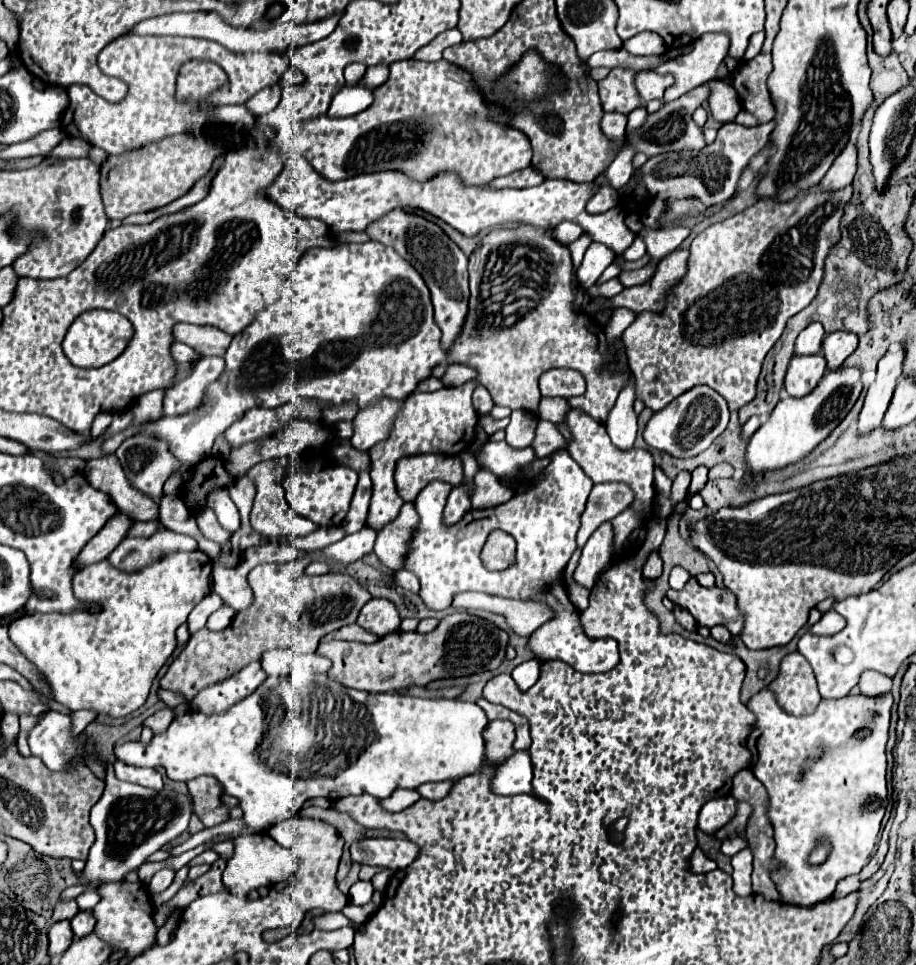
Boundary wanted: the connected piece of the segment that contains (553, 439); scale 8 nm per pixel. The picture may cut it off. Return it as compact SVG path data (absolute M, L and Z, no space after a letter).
M540 420L536 426L536 436L534 436L530 448L534 448L536 458L544 458L544 456L560 450L564 444L566 444L566 440L560 434L560 430L552 422Z

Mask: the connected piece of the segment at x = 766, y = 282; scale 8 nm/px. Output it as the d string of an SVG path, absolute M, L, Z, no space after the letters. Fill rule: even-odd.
M814 186L806 196L796 196L796 200L788 202L762 198L744 212L700 232L690 246L688 272L668 294L664 312L640 314L622 336L628 368L636 376L638 398L654 412L660 412L680 394L698 384L706 384L726 398L730 412L752 402L766 354L782 336L786 322L804 310L818 292L824 276L824 260L830 248L840 240L840 220L850 196L852 186L834 192ZM650 364L658 366L658 378L654 382L642 378L642 370Z

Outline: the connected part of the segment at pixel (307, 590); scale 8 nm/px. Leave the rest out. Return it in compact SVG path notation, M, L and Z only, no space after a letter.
M302 556L286 564L258 564L252 568L248 574L248 584L254 592L250 608L238 612L232 624L220 632L212 632L208 628L198 630L172 662L172 678L162 678L160 688L182 692L192 700L202 688L226 680L246 664L260 660L270 648L288 648L290 644L300 642L306 646L308 630L310 652L316 652L322 636L354 624L360 608L372 598L370 592L348 574L330 572L324 576L306 576L304 568L308 564L310 558Z

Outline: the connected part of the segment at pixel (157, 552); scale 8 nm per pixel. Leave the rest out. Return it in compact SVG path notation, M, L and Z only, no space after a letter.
M162 528L150 538L124 538L120 546L108 556L108 560L112 566L122 568L124 572L136 572L144 568L144 564L178 550L198 550L198 544L190 536Z

